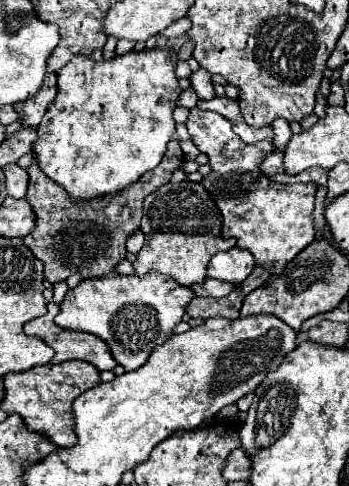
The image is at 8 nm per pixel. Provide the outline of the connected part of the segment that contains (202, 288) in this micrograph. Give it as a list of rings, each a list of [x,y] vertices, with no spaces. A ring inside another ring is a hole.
[[[205,279],[205,283],[193,285],[191,289],[199,297],[225,297],[235,289],[235,285],[227,281],[219,281],[219,279]]]

